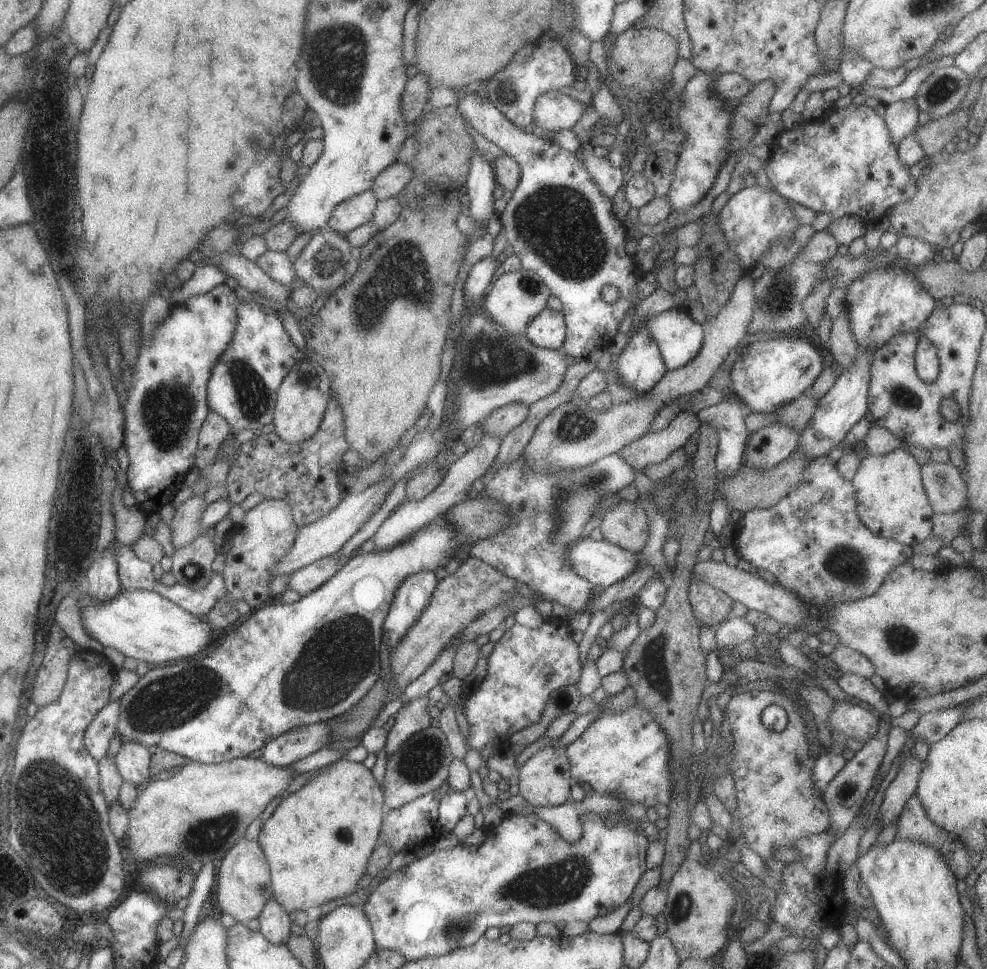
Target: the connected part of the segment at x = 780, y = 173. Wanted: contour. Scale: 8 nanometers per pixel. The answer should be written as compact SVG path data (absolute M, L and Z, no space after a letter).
M853 103L845 106L845 108L837 109L833 107L823 121L804 122L797 128L786 131L780 130L769 145L769 158L763 170L769 179L772 189L776 190L783 198L801 204L801 206L805 206L805 208L810 208L815 213L831 215L833 219L851 215L859 216L865 223L877 222L887 216L888 208L909 200L916 193L916 180L911 177L909 167L906 167L905 164L900 161L896 144L890 139L890 134L884 120L879 117L872 108L865 105L856 106L853 105Z

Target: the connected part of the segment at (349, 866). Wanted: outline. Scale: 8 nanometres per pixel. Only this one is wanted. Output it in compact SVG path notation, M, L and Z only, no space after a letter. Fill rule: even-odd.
M338 759L335 764L328 768L325 766L324 770L309 780L305 786L281 799L270 817L261 826L257 842L265 855L269 867L272 897L285 909L285 912L289 914L293 911L305 911L313 916L317 912L317 908L323 903L331 901L333 898L341 898L357 892L357 882L365 874L368 858L380 838L380 828L383 824L385 811L382 790L373 779L371 771L361 763L349 762L345 759Z

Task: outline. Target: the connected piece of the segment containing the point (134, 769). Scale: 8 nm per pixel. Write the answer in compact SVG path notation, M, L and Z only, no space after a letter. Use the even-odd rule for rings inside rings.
M125 742L113 759L122 780L139 790L151 779L150 758L148 748Z

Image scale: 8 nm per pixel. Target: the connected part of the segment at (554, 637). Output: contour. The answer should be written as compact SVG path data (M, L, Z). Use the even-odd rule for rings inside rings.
M551 616L537 629L514 623L506 629L488 654L486 675L471 690L462 704L468 724L469 749L477 750L482 761L509 748L509 737L541 718L549 693L575 684L582 662L578 644L571 639L568 619Z

